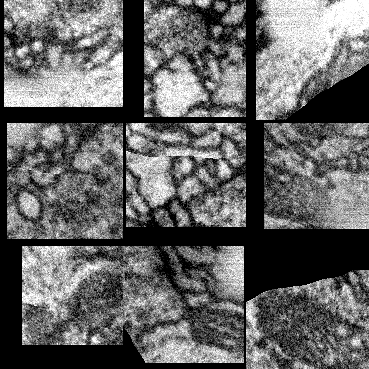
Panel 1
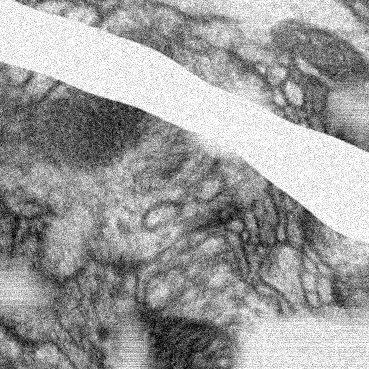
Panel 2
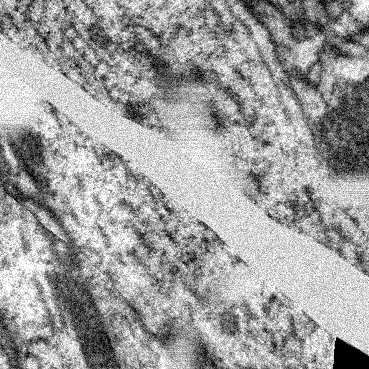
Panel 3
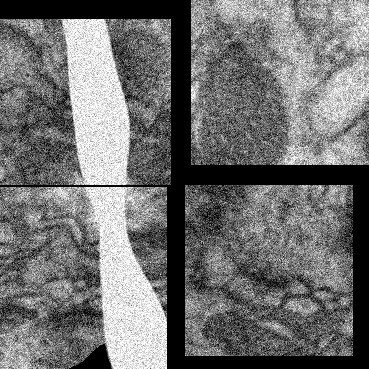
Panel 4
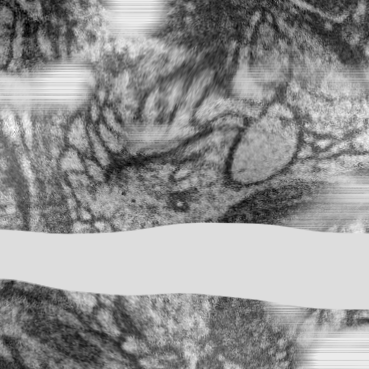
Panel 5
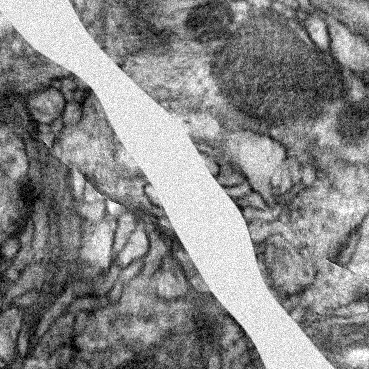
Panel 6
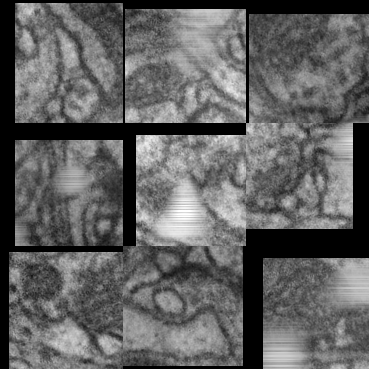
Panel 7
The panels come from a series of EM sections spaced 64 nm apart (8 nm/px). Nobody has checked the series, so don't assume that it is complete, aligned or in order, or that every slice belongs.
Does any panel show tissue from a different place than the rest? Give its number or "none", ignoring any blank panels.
3

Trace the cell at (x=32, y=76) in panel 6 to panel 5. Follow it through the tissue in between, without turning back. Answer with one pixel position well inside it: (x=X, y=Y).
(x=63, y=353)

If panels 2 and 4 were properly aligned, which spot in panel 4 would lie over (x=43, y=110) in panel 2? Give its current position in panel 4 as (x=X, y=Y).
(x=218, y=92)

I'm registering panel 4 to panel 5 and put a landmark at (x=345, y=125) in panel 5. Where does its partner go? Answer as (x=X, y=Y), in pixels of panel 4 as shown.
(x=344, y=21)

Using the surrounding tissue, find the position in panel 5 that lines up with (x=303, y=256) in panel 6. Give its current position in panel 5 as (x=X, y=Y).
(x=279, y=78)

